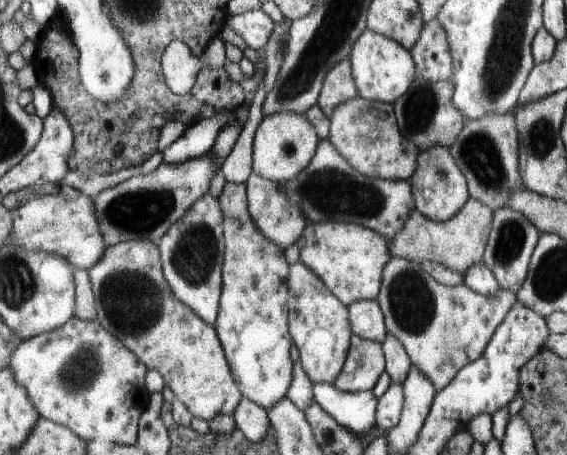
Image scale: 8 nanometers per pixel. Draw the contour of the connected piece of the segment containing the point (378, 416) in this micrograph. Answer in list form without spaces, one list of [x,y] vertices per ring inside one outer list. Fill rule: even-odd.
[[[391,384],[385,394],[377,401],[377,411],[375,411],[375,425],[383,431],[390,431],[397,426],[403,410],[404,389],[401,385]]]

